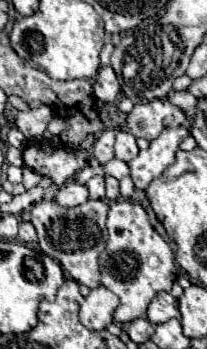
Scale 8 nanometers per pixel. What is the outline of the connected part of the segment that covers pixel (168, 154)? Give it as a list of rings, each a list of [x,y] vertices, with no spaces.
[[[190,121],[182,123],[180,127],[162,131],[162,135],[154,139],[146,151],[140,151],[138,157],[128,163],[134,189],[144,191],[152,179],[162,175],[162,171],[170,163],[174,163],[174,153],[178,151],[180,141],[188,135],[190,135]]]

